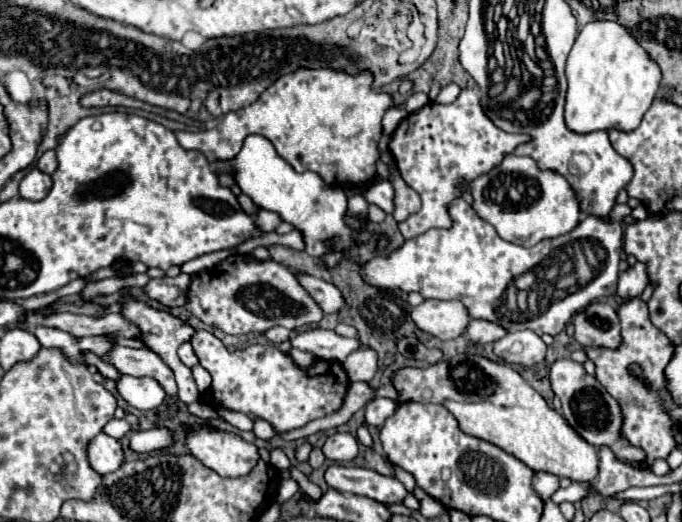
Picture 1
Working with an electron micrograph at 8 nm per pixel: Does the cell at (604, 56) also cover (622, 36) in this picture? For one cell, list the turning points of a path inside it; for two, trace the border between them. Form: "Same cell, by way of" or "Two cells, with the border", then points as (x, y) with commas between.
Same cell, by way of (609, 43)

